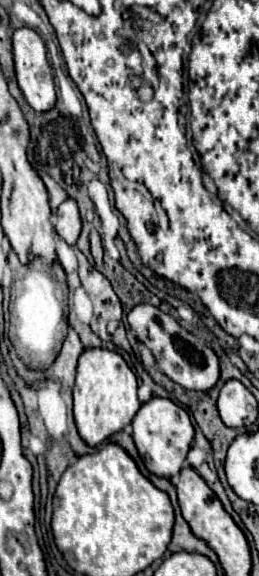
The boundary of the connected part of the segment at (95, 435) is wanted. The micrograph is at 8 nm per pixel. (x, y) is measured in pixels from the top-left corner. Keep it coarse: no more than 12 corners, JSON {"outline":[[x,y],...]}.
{"outline":[[111,350],[79,356],[73,414],[87,446],[131,424],[137,378]]}

